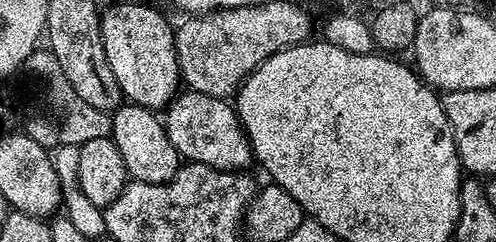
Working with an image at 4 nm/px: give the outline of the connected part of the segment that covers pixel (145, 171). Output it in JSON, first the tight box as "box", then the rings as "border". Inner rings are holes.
{"box":[110,102,182,184],"border":[[[124,102],[111,113],[110,120],[110,135],[118,146],[118,154],[122,154],[122,162],[126,162],[129,177],[147,184],[165,184],[174,179],[176,171],[182,167],[182,157],[166,134],[163,119],[153,109]]]}

